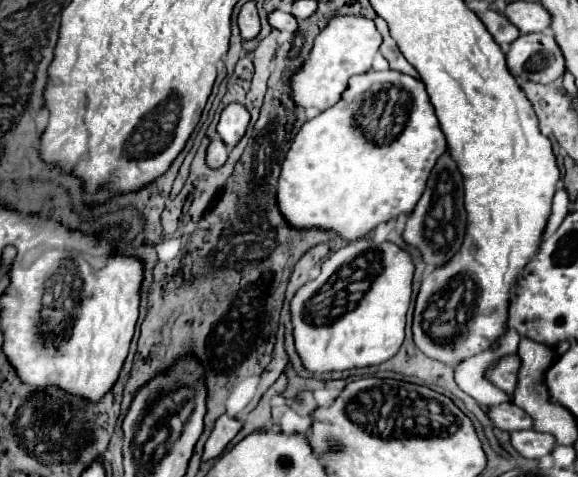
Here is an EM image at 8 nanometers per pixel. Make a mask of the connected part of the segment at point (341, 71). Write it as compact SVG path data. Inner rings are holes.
M333 16L329 24L317 34L315 46L303 64L303 72L295 74L295 102L301 108L319 108L327 110L337 104L347 80L355 74L365 74L371 70L373 58L381 46L381 34L377 32L373 20L365 16Z

